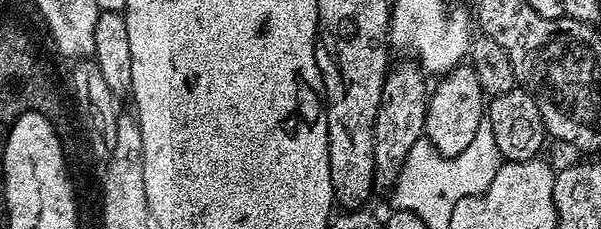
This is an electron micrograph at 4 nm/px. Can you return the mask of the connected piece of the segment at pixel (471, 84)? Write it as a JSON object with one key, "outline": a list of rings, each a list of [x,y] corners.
{"outline":[[[462,64],[450,70],[448,74],[440,79],[438,86],[432,87],[429,95],[429,107],[427,108],[427,120],[425,121],[424,137],[429,138],[431,144],[441,154],[452,156],[459,154],[475,140],[475,132],[479,124],[487,118],[487,95],[483,87],[479,84],[479,76],[475,76],[472,65]]]}

